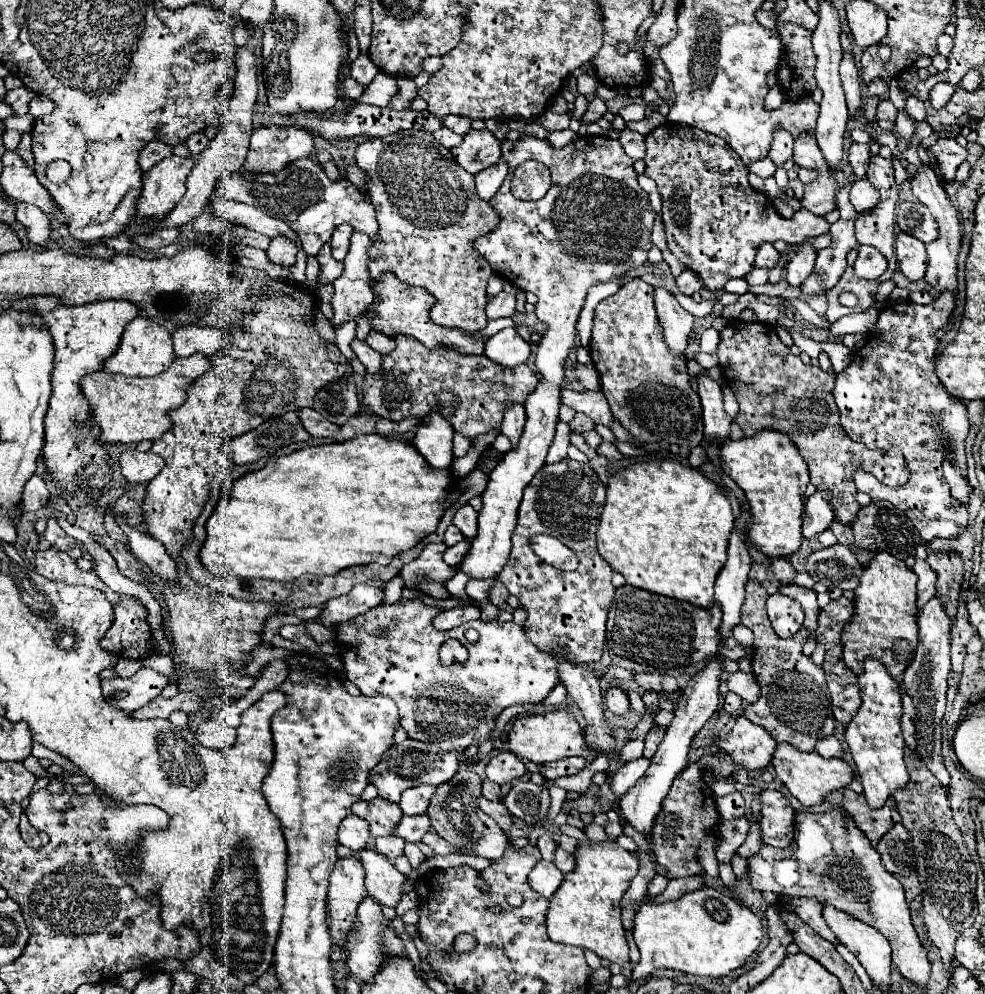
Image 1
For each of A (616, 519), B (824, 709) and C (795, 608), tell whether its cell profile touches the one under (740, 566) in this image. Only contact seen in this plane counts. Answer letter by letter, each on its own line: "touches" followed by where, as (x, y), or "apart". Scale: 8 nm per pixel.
A: touches (723, 567)
B: touches (743, 601)
C: apart

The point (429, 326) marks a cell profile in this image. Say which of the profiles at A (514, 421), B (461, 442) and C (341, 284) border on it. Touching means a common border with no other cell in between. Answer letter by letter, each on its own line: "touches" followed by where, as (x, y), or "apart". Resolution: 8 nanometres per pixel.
A: apart
B: apart
C: touches (374, 298)

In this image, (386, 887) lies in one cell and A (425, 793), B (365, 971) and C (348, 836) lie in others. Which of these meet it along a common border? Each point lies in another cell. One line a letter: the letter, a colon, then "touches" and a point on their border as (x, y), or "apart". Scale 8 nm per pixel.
A: apart
B: touches (374, 899)
C: touches (361, 849)

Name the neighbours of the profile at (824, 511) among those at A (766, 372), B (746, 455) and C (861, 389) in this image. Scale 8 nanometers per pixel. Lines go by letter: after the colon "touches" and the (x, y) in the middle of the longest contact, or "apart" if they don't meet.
A: touches (828, 502)
B: touches (801, 520)
C: apart

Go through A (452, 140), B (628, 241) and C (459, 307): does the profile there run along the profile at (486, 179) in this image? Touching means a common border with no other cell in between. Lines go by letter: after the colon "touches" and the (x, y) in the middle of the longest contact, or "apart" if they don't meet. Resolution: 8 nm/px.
A: apart
B: touches (497, 191)
C: touches (477, 191)

